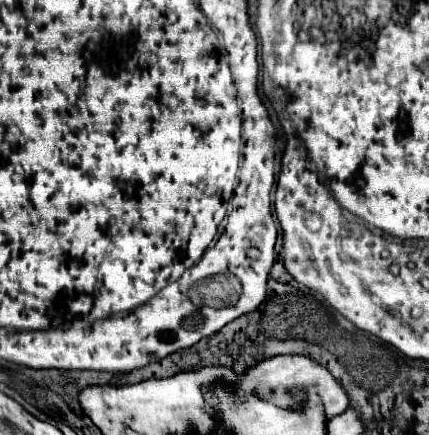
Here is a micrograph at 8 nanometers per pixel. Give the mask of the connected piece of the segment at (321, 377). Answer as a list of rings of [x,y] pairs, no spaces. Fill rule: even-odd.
[[[277,355],[277,357],[265,359],[241,377],[241,387],[253,387],[253,391],[261,391],[261,395],[273,393],[273,399],[277,399],[281,407],[293,407],[293,391],[299,391],[301,387],[305,387],[307,391],[317,391],[317,395],[321,395],[325,403],[325,413],[329,415],[329,419],[343,413],[351,403],[347,391],[329,373],[329,369],[305,355]]]

